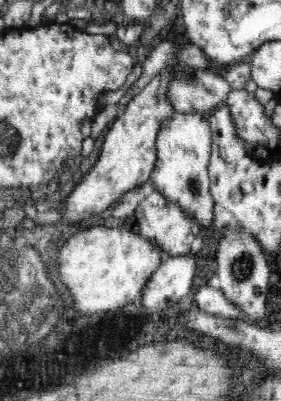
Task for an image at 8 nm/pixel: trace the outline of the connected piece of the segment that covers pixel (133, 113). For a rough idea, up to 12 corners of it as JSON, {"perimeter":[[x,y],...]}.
{"perimeter":[[173,70],[105,130],[99,159],[60,205],[75,224],[151,177]]}

